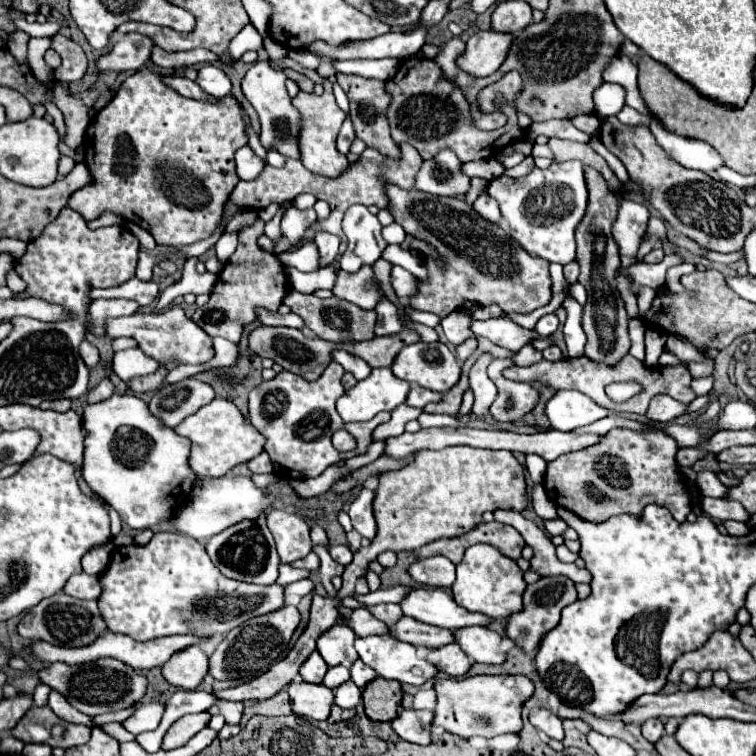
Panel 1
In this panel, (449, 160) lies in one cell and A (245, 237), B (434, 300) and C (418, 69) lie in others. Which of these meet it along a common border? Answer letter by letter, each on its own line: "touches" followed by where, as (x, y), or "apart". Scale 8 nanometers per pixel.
A: apart
B: touches (438, 195)
C: touches (447, 149)

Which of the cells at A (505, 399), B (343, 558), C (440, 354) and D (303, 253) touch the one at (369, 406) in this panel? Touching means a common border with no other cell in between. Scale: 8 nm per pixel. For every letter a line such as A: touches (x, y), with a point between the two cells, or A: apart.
A: apart
B: apart
C: touches (399, 377)
D: apart

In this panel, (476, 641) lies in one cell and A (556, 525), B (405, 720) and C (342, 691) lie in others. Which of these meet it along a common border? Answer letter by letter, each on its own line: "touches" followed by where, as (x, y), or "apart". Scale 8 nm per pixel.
A: apart
B: apart
C: apart

